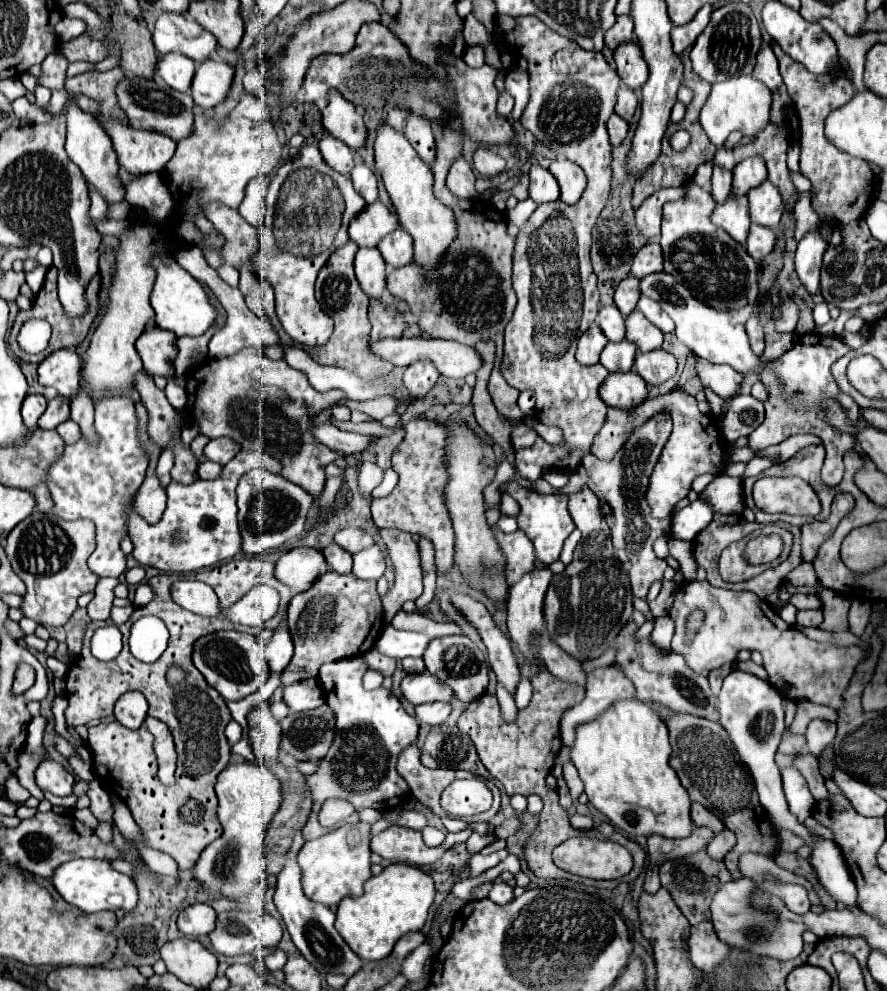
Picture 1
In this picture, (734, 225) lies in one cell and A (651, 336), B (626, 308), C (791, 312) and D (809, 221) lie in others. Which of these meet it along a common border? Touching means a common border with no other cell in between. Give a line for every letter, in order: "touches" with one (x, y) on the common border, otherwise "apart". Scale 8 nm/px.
A: apart
B: apart
C: apart
D: apart

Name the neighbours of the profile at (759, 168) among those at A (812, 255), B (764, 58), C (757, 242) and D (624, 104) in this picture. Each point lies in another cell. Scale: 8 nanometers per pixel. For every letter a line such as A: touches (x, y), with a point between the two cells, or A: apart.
A: apart
B: apart
C: apart
D: apart

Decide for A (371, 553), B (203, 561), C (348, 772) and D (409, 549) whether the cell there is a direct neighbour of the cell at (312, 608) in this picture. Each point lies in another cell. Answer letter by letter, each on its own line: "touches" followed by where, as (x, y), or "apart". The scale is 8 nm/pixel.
A: touches (362, 578)
B: apart
C: touches (336, 660)
D: touches (383, 611)

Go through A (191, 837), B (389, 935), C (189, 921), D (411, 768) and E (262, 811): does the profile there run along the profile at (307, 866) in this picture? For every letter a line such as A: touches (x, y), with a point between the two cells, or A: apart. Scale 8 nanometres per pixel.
A: apart
B: touches (355, 896)
C: apart
D: apart
E: apart

